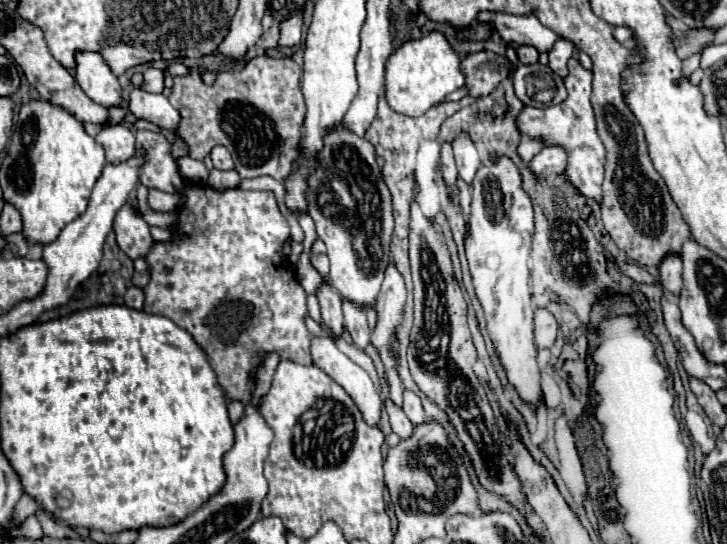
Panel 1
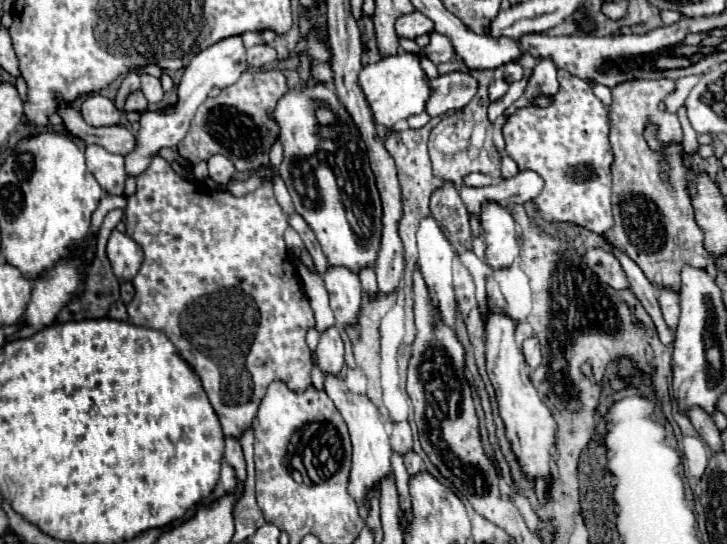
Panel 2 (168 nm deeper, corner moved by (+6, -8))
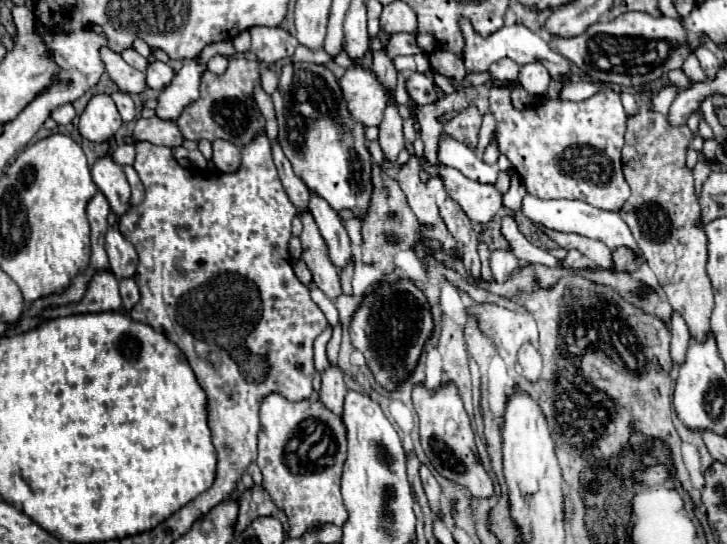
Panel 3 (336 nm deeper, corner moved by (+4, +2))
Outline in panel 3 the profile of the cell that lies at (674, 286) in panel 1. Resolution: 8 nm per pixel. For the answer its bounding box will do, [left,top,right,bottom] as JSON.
[671,314,689,366]

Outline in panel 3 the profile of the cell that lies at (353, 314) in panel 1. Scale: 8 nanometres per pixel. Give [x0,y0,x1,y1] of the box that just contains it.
[309,192,353,268]

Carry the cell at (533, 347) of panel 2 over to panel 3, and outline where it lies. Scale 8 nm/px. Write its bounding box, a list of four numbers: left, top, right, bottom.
[517,344,541,382]

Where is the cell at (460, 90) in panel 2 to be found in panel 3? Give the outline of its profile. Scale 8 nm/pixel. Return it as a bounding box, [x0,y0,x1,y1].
[405,72,437,106]

